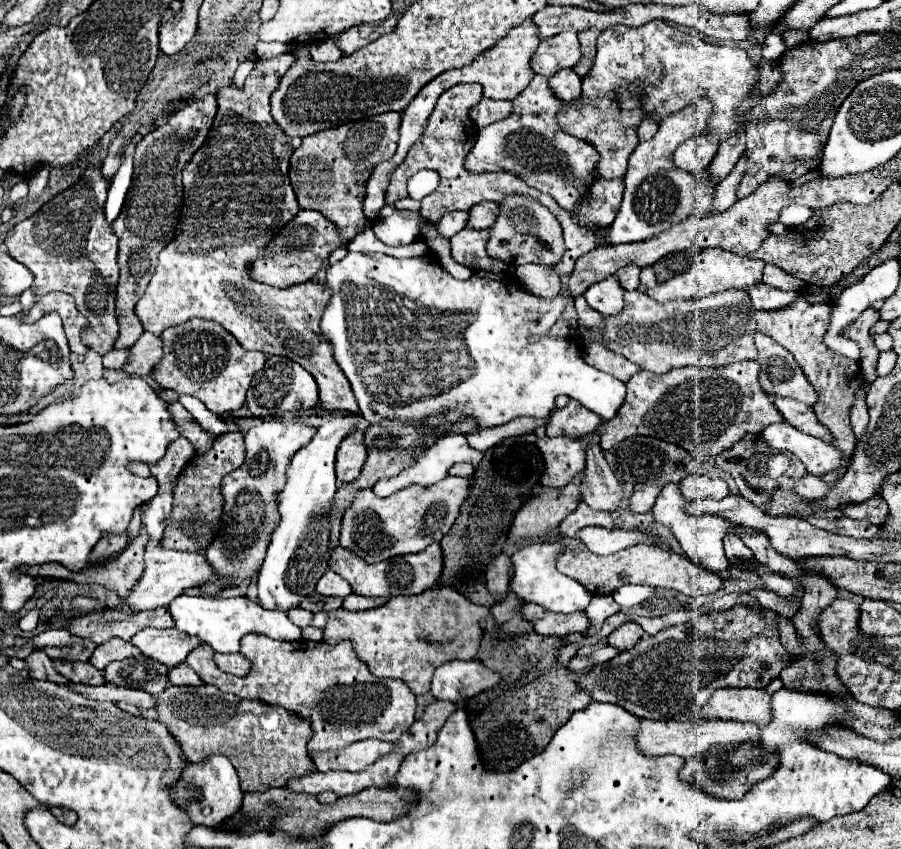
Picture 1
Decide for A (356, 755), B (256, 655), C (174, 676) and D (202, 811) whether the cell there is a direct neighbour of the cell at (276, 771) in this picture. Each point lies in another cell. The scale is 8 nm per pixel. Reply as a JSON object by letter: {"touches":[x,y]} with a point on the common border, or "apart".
{"A":{"touches":[313,761]},"B":{"touches":[271,705]},"C":{"touches":[185,685]},"D":{"touches":[229,761]}}

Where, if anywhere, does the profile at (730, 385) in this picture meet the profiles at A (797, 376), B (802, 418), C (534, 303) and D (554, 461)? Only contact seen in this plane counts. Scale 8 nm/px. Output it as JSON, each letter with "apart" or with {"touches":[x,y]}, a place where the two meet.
{"A":{"touches":[759,380]},"B":{"touches":[776,407]},"C":{"touches":[619,406]},"D":{"touches":[599,435]}}

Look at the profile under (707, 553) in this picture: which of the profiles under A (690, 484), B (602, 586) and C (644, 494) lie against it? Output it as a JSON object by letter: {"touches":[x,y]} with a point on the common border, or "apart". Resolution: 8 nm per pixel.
{"A":{"touches":[681,492]},"B":{"touches":[701,566]},"C":{"touches":[657,498]}}

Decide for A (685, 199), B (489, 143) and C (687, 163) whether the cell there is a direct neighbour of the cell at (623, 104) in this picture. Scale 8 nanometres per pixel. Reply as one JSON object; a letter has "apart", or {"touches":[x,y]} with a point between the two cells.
{"A":{"touches":[690,103]},"B":{"touches":[579,137]},"C":{"touches":[711,135]}}

